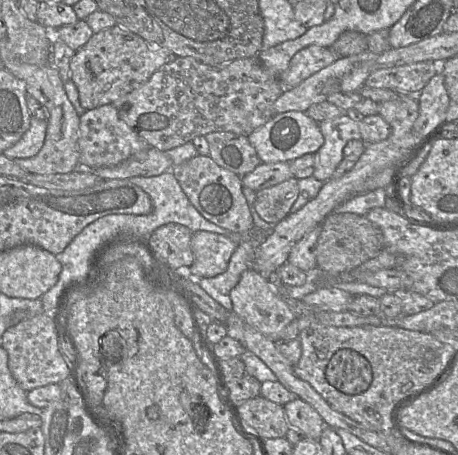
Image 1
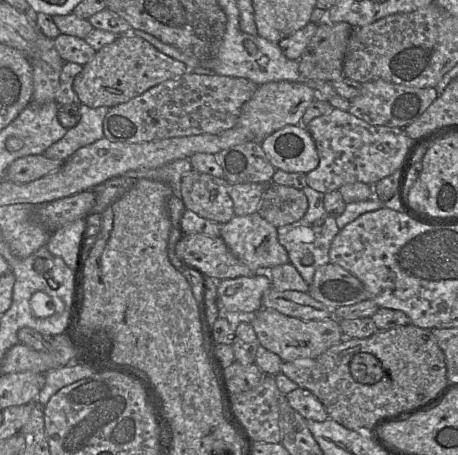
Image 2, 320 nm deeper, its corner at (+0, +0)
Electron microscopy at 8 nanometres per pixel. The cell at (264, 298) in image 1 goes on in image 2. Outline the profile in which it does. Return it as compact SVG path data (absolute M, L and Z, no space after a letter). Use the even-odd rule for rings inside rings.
M262 308L246 318L249 319L261 347L277 354L284 362L315 359L344 338L339 321L333 316L325 320L304 321L273 309Z

